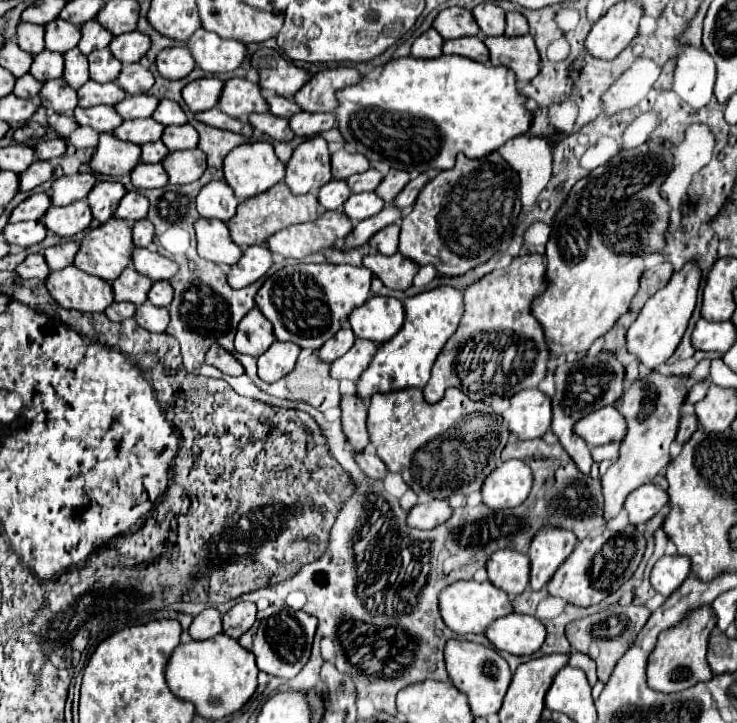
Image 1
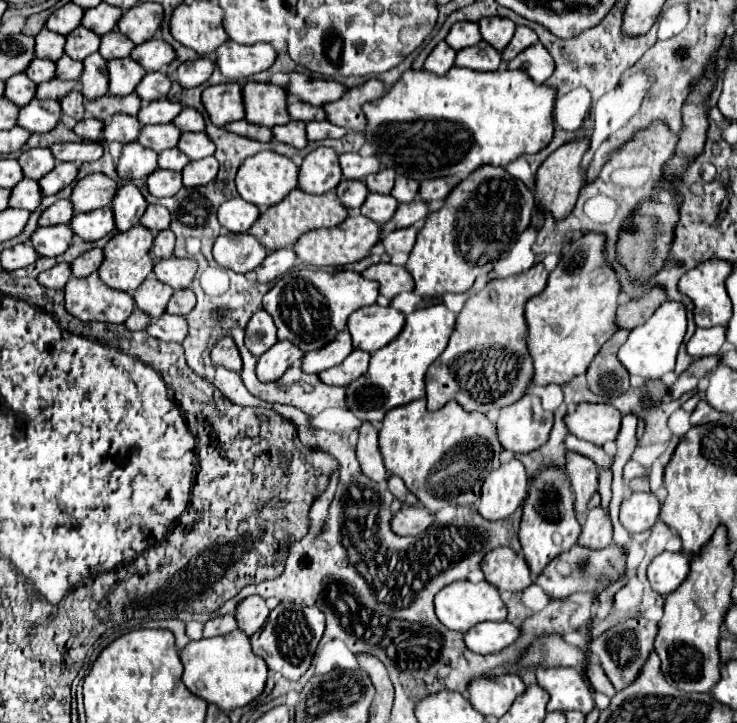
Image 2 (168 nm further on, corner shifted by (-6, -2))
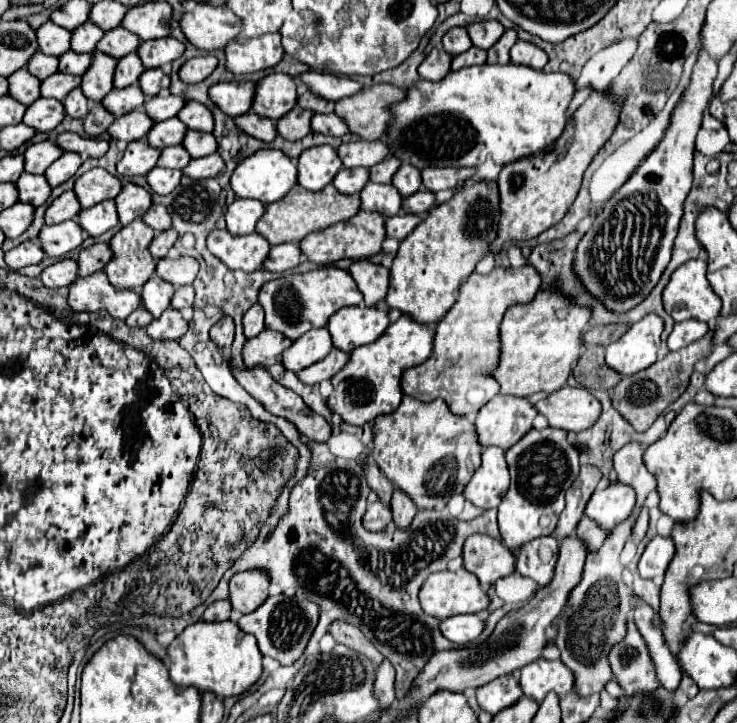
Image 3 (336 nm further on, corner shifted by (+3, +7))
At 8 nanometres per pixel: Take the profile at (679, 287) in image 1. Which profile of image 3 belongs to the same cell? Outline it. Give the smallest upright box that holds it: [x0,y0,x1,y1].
[605,313,663,375]

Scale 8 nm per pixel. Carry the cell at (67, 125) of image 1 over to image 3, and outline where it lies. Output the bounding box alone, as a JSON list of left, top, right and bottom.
[83,103,115,137]

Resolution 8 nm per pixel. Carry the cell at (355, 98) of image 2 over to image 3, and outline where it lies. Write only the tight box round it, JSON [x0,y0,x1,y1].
[335,83,405,141]

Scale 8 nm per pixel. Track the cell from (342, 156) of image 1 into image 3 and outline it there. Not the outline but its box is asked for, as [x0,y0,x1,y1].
[337,141,389,169]

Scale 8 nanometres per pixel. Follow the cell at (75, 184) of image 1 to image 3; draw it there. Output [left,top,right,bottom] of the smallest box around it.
[75,169,123,207]

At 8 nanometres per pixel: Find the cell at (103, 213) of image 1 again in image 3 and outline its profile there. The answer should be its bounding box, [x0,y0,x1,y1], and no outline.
[115,183,151,225]

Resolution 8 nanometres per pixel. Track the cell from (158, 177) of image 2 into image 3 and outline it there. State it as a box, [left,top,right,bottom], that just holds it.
[147,167,181,195]

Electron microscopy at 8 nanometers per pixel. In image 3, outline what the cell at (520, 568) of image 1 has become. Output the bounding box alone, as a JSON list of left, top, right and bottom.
[463,535,515,585]

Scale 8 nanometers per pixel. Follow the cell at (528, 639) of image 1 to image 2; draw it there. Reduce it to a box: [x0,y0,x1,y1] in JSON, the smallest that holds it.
[464,622,518,654]

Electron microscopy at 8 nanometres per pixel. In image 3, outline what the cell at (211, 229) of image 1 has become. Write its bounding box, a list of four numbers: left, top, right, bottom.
[207,229,269,271]

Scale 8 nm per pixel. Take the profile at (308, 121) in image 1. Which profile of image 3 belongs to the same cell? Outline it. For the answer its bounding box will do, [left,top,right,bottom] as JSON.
[311,113,349,135]

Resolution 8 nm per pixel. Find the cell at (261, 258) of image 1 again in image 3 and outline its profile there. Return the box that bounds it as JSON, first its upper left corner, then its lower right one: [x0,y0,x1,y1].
[263,243,301,273]

